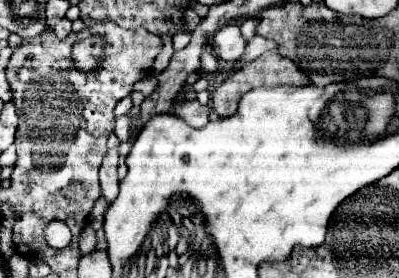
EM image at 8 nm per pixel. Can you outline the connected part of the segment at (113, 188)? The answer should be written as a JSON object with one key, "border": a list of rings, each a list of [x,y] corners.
{"border":[[[118,149],[108,151],[102,167],[100,167],[100,185],[102,185],[102,195],[106,197],[108,203],[114,201],[116,193],[118,193],[118,175],[116,175],[116,167],[118,167]]]}

